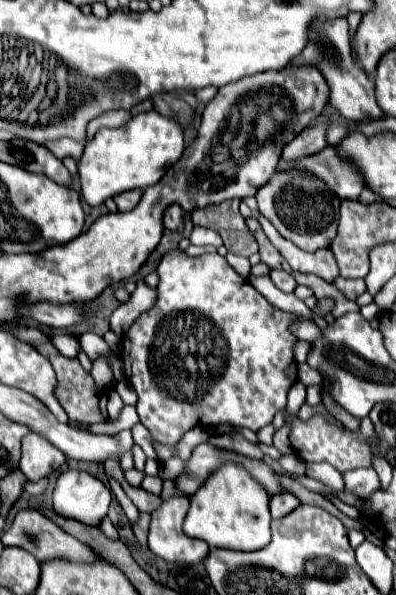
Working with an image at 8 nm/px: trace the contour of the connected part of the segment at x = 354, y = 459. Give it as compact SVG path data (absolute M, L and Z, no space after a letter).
M286 417L286 425L292 425L290 427L290 443L292 443L292 449L296 451L296 455L306 461L306 463L320 463L320 461L326 461L330 465L334 465L338 471L348 471L348 469L358 469L358 467L370 467L372 465L372 455L376 455L378 451L372 449L368 443L366 443L366 437L368 435L374 435L374 429L372 429L372 423L368 421L362 421L362 427L360 431L352 433L348 429L336 429L334 425L330 425L324 417L314 417L310 421L300 421L298 417Z

